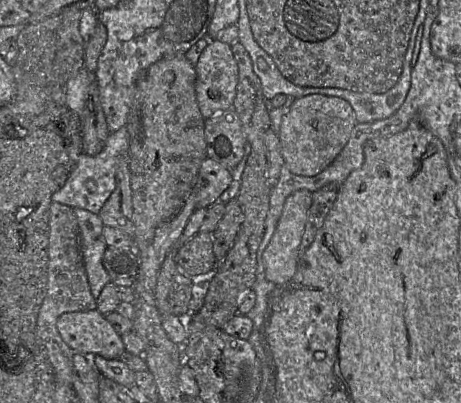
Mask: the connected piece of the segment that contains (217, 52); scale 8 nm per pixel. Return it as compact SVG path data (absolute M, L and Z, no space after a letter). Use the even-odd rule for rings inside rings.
M211 39L194 65L196 70L195 93L200 113L207 119L233 106L238 83L238 66L231 45Z

